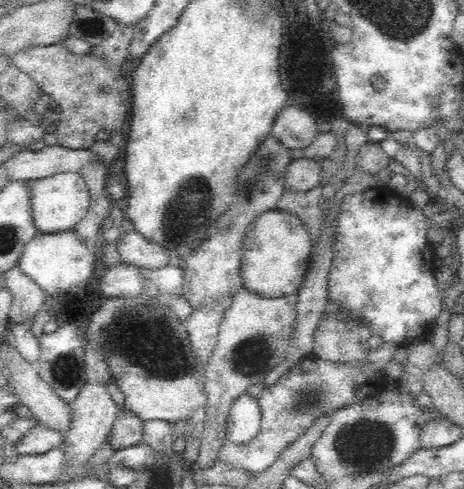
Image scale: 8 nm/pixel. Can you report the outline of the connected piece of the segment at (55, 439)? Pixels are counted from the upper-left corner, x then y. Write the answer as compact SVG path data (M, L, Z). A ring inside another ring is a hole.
M38 425L30 429L18 443L16 443L16 453L20 455L42 455L52 449L62 447L62 433L54 429L46 429L46 425Z

